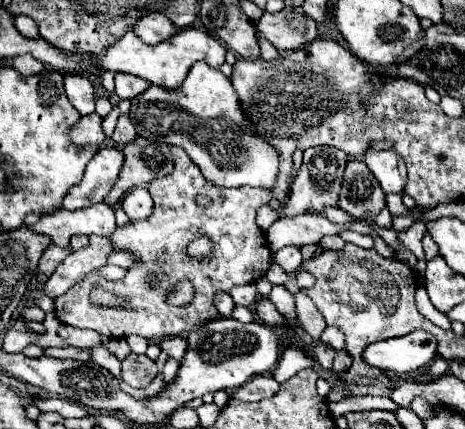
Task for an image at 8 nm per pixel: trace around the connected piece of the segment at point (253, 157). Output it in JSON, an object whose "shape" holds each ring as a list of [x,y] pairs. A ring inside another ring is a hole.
{"shape":[[[196,62],[182,86],[174,90],[150,86],[146,92],[132,98],[130,104],[130,120],[136,126],[138,136],[154,138],[154,142],[164,142],[170,146],[182,146],[192,162],[198,164],[206,180],[220,186],[274,186],[274,178],[278,174],[278,150],[266,144],[258,134],[254,134],[254,130],[250,130],[238,96],[230,80],[220,70],[214,70],[204,62]]]}

